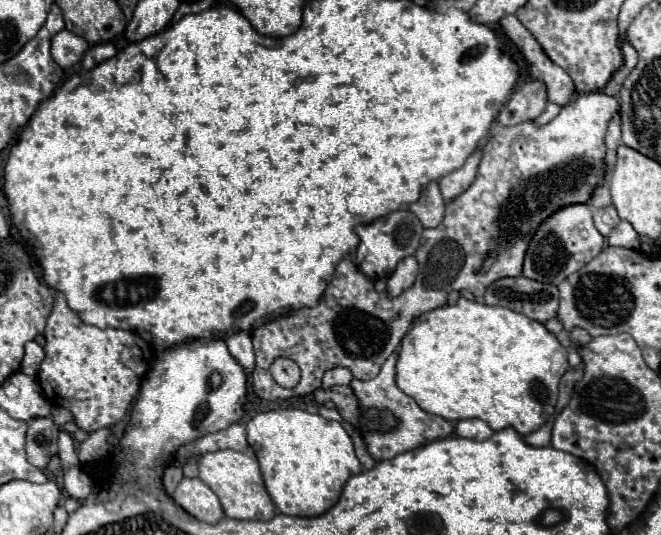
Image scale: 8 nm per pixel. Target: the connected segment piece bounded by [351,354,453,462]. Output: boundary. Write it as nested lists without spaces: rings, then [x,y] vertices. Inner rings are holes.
[[[391,354],[385,360],[385,364],[381,366],[381,372],[373,380],[367,380],[367,382],[353,380],[351,382],[351,388],[355,390],[355,394],[361,400],[361,404],[365,404],[365,406],[377,406],[377,408],[389,408],[397,416],[397,420],[401,420],[401,428],[397,428],[397,432],[387,432],[385,436],[365,436],[365,432],[363,432],[363,440],[367,444],[367,450],[369,450],[369,454],[377,462],[379,460],[391,460],[393,456],[397,456],[401,452],[407,452],[407,450],[413,450],[413,448],[421,446],[423,442],[445,438],[445,436],[449,436],[453,432],[451,422],[447,422],[447,420],[443,420],[439,416],[427,414],[425,410],[421,410],[417,406],[417,402],[413,398],[409,398],[407,394],[403,394],[395,386],[395,362],[397,362],[397,354]]]

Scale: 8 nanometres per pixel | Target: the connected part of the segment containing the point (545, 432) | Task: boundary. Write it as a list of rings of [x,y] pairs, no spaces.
[[[553,418],[549,422],[545,422],[541,428],[537,428],[535,432],[525,436],[525,442],[529,446],[549,446],[551,444],[551,428],[553,428]]]

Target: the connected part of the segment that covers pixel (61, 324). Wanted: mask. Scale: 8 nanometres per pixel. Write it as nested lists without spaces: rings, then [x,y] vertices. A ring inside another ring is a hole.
[[[57,294],[55,308],[45,326],[45,338],[45,360],[41,362],[39,384],[47,400],[71,410],[75,424],[85,432],[95,432],[123,420],[147,372],[151,346],[135,332],[101,330],[83,324],[67,306],[63,294]]]

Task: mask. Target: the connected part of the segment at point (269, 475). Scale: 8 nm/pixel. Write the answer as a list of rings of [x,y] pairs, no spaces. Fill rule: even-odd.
[[[297,408],[261,412],[247,422],[247,440],[255,452],[265,488],[277,510],[289,516],[319,516],[329,510],[345,482],[361,472],[353,442],[339,422]]]

